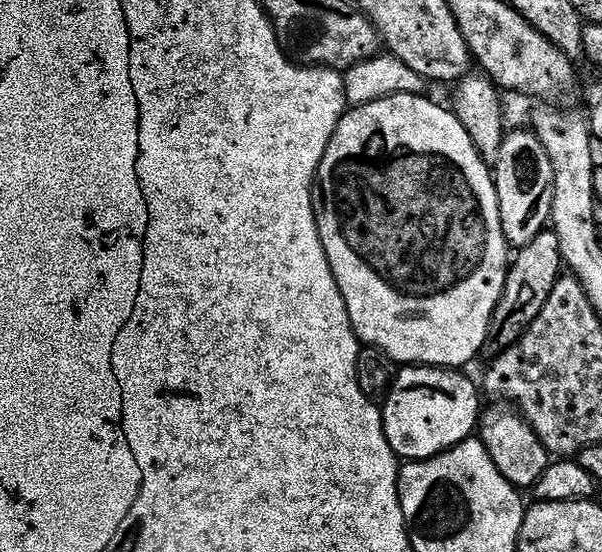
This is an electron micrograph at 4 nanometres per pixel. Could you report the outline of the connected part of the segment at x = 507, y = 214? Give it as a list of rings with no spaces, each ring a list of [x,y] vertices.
[[[526,130],[504,134],[499,159],[493,165],[501,221],[507,242],[515,249],[529,245],[550,224],[555,196],[553,161],[549,161],[549,153],[534,130]]]

